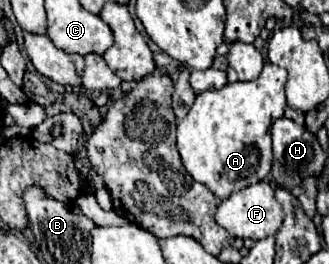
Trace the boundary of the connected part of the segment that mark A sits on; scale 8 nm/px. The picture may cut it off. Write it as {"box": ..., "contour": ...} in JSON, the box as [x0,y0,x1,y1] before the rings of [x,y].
{"box":[178,63,286,199],"contour":[[[264,63],[264,69],[256,81],[228,83],[222,89],[210,89],[200,93],[188,115],[182,119],[182,123],[178,123],[178,151],[184,169],[190,173],[194,181],[206,185],[218,199],[226,199],[234,191],[240,191],[268,177],[272,167],[270,125],[284,115],[286,109],[284,83],[286,83],[286,71],[280,69],[278,65]]]}

